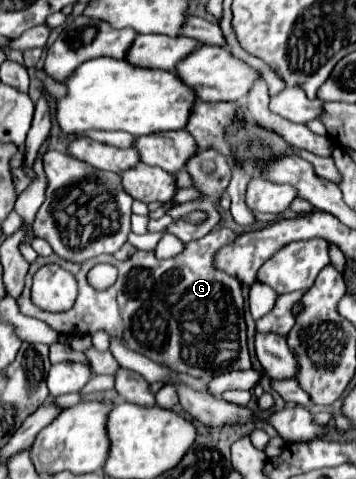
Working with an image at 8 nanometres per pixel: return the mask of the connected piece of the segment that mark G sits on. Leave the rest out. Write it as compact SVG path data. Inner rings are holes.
M218 228L206 234L202 240L186 244L186 250L174 258L158 260L154 252L138 250L130 260L118 262L112 256L98 256L86 264L70 264L68 260L58 258L56 254L48 258L38 258L30 264L26 288L18 298L22 314L46 322L52 330L60 334L94 334L104 328L108 334L120 334L124 344L148 356L152 362L166 366L180 374L202 374L202 370L248 370L250 356L246 348L246 324L244 324L244 298L242 284L236 276L216 268L216 254L236 240L236 232L230 228ZM108 262L118 268L118 280L106 288L96 290L90 286L86 274L96 264ZM46 264L58 264L64 270L72 272L78 282L78 300L76 306L68 312L46 312L38 308L30 298L30 280L38 268ZM94 298L114 298L122 316L122 326L118 332L118 320L100 318L100 310L94 324Z

